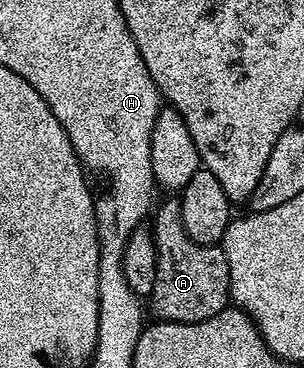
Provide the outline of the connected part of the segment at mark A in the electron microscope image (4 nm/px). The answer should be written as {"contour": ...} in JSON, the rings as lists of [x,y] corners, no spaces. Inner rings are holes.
{"contour":[[[178,200],[161,201],[154,206],[153,220],[149,225],[157,251],[155,282],[153,283],[153,291],[149,295],[150,312],[152,309],[156,313],[154,316],[161,321],[181,321],[184,323],[194,323],[215,317],[229,305],[231,280],[229,279],[229,263],[225,259],[223,250],[219,245],[202,245],[189,239],[189,235],[185,231],[185,223],[181,219],[181,207]]]}

